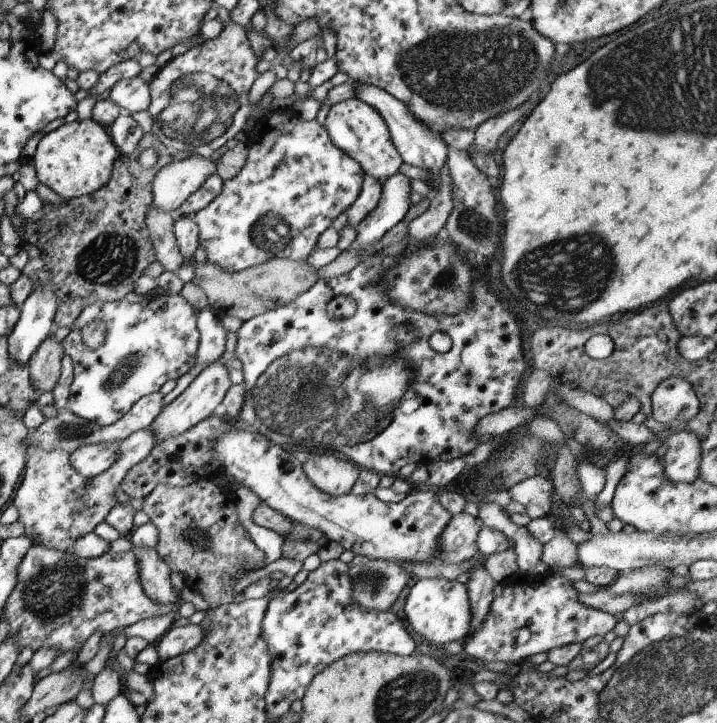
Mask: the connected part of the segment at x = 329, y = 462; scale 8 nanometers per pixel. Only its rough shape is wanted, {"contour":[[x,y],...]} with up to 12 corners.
{"contour":[[314,452],[302,469],[322,493],[350,492],[361,468]]}

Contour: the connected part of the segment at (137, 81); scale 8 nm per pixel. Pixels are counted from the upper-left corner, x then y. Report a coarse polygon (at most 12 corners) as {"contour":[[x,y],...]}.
{"contour":[[138,75],[118,80],[108,98],[124,115],[147,110],[148,84]]}

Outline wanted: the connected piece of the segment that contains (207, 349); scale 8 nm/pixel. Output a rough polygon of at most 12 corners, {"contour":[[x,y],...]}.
{"contour":[[211,309],[197,313],[196,363],[224,354],[226,331]]}

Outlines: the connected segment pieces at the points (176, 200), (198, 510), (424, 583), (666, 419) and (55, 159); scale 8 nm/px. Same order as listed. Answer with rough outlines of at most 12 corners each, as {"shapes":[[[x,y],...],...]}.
{"shapes":[[[197,153],[160,168],[151,205],[171,212],[208,176],[215,162]],[[159,483],[156,553],[207,610],[263,564],[231,493]],[[418,579],[405,598],[413,632],[435,647],[470,632],[464,584]],[[669,376],[649,395],[651,417],[679,424],[699,410],[692,386]],[[91,117],[45,133],[31,163],[64,199],[101,188],[119,156]]]}

